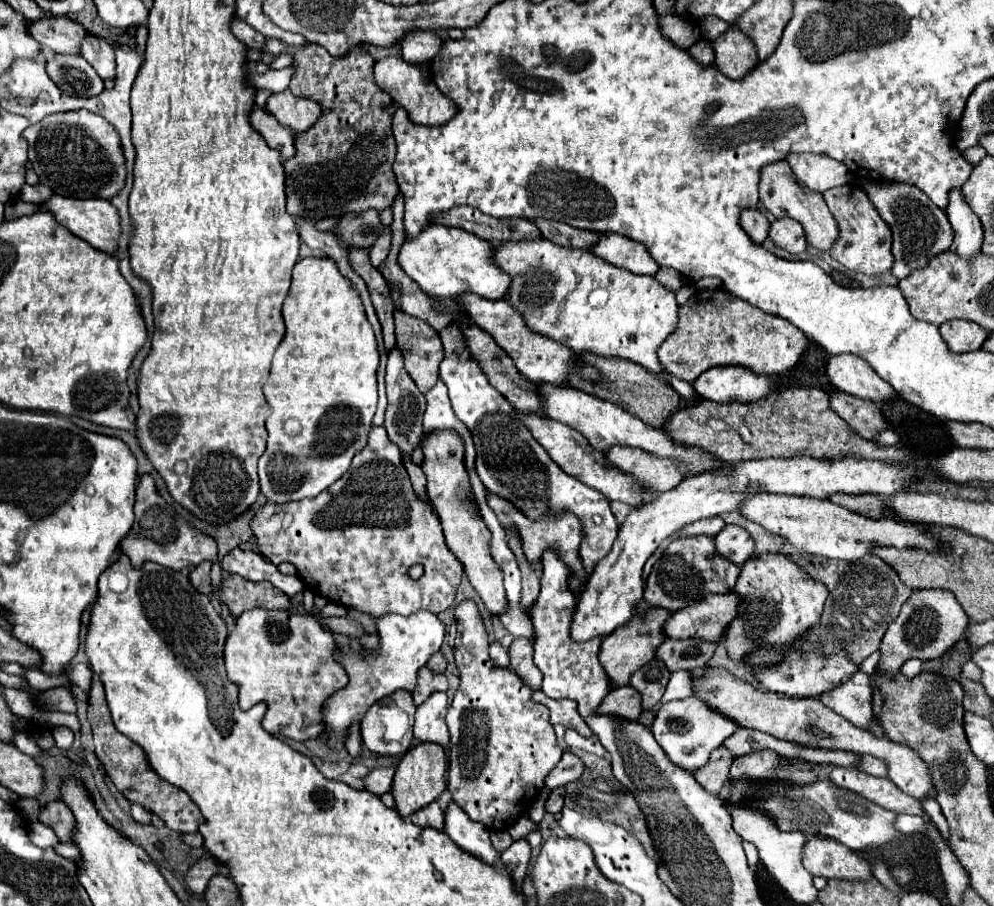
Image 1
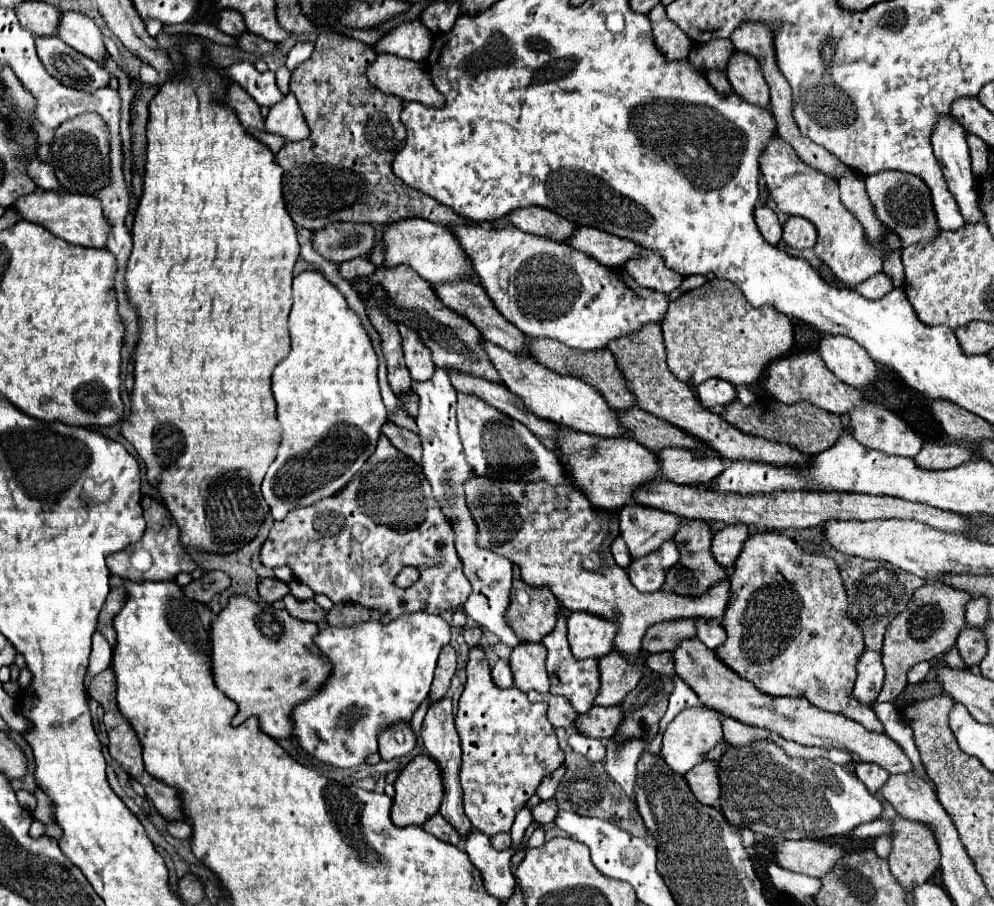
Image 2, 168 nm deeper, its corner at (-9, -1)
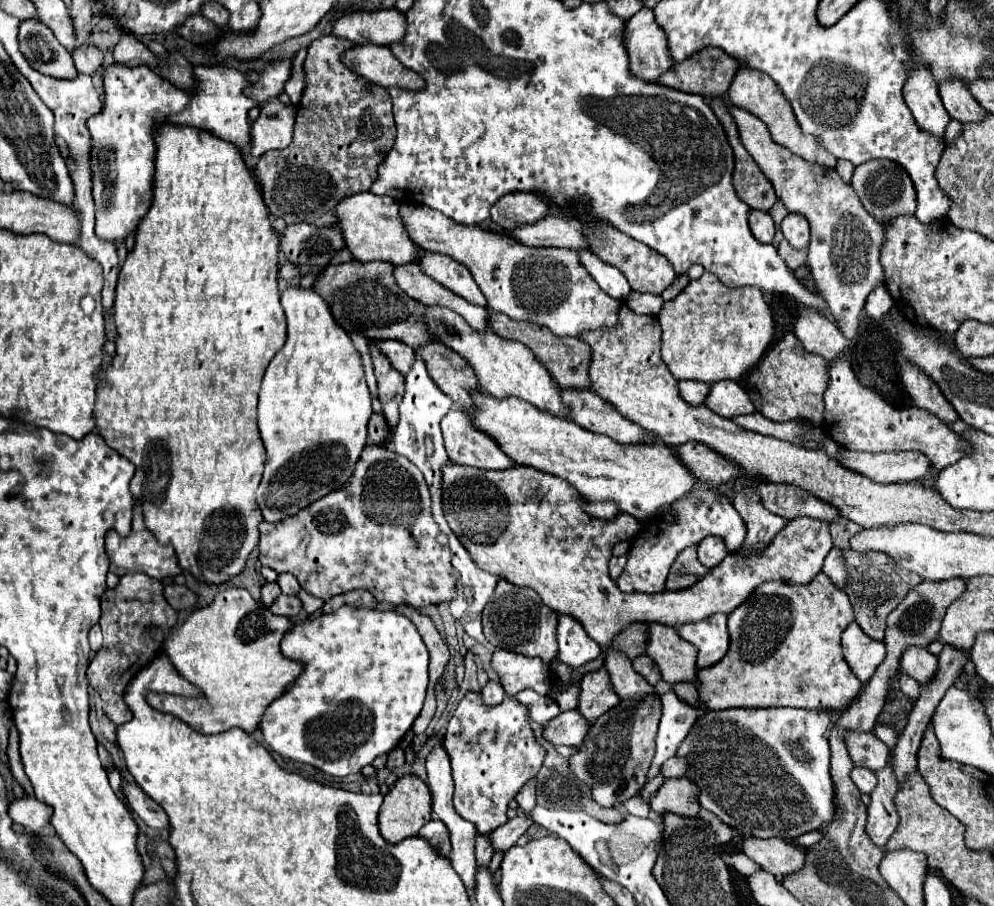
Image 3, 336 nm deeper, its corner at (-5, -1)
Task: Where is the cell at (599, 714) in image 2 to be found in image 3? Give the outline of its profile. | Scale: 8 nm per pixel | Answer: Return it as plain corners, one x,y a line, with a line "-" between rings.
578,710
560,712
554,720
550,720
550,724
544,726
542,738
554,746
566,744
566,746
578,748
586,736
588,728
590,728
590,722
584,720
584,716
578,714

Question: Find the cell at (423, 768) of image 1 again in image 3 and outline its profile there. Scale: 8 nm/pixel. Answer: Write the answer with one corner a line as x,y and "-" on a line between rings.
402,776
384,796
384,802
378,812
378,828
384,840
388,840
390,844
398,844
410,836
418,836
420,828
426,822
430,822
430,818
432,818
432,796
428,786
420,778

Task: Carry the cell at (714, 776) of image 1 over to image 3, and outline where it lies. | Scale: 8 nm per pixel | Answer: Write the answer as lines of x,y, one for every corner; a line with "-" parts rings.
670,778
664,780
656,796
650,800
650,808
658,814
658,818
664,818
664,810
676,814
676,816
686,816
694,818
700,812
698,806
698,788
686,778

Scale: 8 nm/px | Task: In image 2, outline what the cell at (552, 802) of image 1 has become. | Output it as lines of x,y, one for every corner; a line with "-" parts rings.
554,798
544,800
536,808
532,808
532,814
534,814
534,820
540,824
554,822
554,816
558,814
558,804
554,804

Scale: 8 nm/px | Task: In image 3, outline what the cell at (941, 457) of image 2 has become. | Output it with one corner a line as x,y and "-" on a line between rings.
842,450
844,468
864,474
874,482
908,482
924,480
932,470
930,462
920,452
890,452
890,454
864,454

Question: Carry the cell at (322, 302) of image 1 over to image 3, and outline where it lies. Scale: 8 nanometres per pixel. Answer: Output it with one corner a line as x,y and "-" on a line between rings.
298,286
286,288
280,302
288,320
288,338
266,368
258,404
258,430
266,448
266,466
256,490
256,502
266,522
294,516
308,504
338,490
352,476
366,446
366,426
372,416
362,358
352,346
350,336
334,322
328,304
314,290
302,290

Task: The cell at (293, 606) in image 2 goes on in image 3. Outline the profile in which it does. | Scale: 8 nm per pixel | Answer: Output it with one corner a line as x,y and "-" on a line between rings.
278,596
274,600
274,604
270,606
270,612
274,614
282,614
286,618
296,618
300,612
302,612
302,602
296,598
296,596

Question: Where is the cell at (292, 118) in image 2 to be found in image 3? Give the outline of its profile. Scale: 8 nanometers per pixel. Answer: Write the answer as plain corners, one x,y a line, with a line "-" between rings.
270,100
260,108
260,116
250,128
252,156
262,156
268,150
282,150
292,142
294,110
294,106
284,106
280,100

